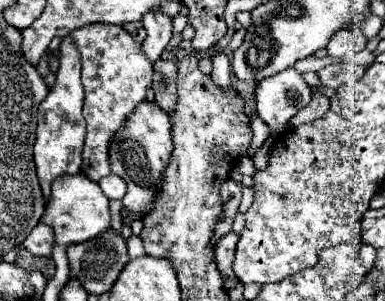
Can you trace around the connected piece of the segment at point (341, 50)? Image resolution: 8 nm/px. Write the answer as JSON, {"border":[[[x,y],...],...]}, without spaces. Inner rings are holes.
{"border":[[[337,30],[329,44],[327,44],[327,52],[329,56],[337,56],[337,58],[343,58],[343,56],[351,56],[359,50],[363,50],[367,44],[367,38],[363,34],[355,34],[353,30]]]}

